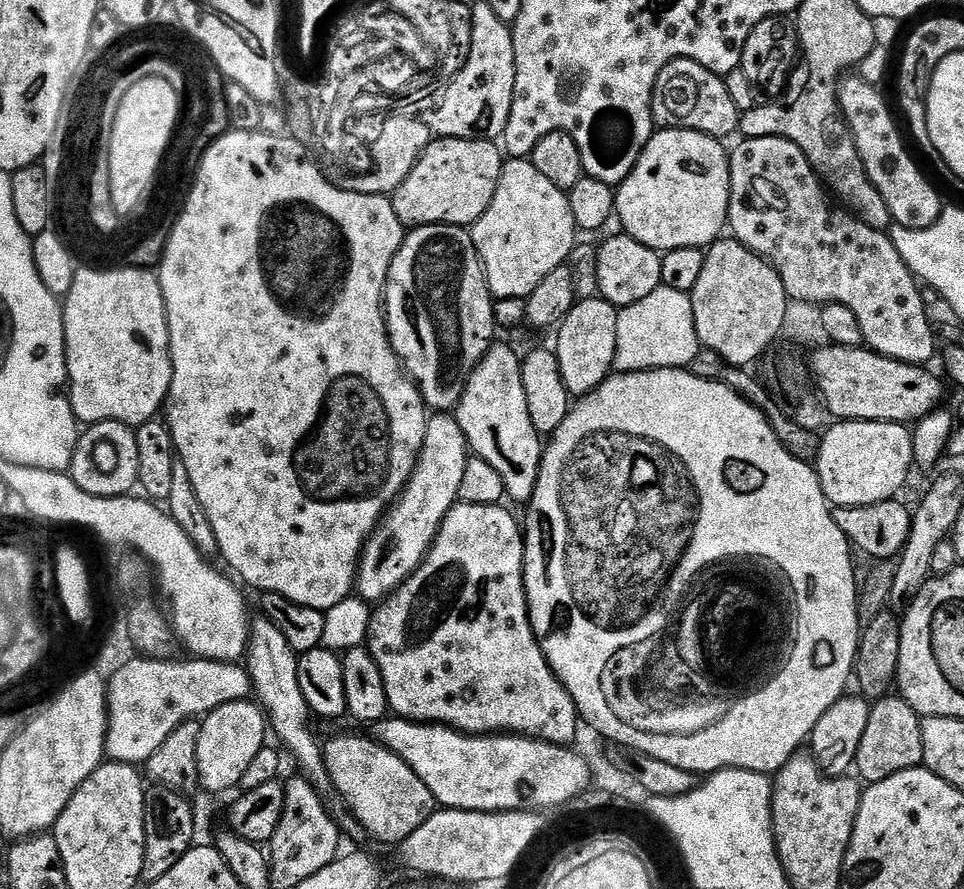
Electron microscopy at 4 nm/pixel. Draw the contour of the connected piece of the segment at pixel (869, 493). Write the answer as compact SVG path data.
M845 420L833 423L833 428L820 438L820 453L814 467L816 476L829 505L836 508L857 508L870 506L883 500L893 499L896 491L908 480L908 471L913 471L912 432L905 425L890 422L870 422L869 420Z

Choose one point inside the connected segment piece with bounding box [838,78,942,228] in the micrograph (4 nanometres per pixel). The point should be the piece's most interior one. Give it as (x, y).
(912, 202)

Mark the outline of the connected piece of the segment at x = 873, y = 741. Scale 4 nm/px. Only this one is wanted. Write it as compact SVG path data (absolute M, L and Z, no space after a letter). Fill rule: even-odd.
M889 694L869 707L866 734L862 734L854 765L855 771L860 771L859 779L865 785L877 784L902 770L923 765L921 719L922 717L896 694Z

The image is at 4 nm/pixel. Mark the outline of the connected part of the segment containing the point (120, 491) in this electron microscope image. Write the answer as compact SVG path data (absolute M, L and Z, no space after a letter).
M113 420L85 427L76 441L70 475L78 487L95 496L129 495L140 479L135 431Z

